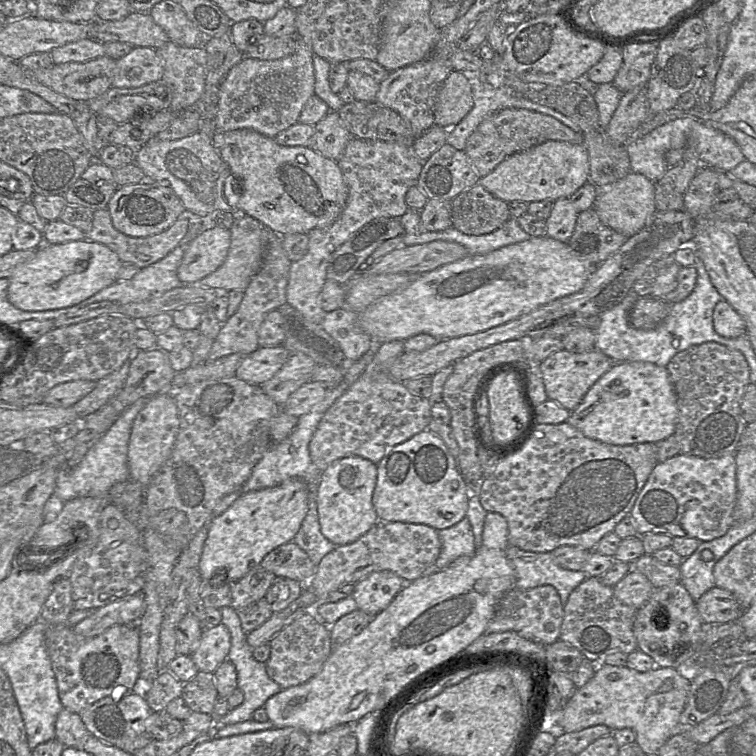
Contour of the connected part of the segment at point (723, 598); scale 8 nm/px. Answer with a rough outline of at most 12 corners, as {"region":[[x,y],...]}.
{"region":[[717,586],[695,604],[704,624],[742,615],[736,597]]}

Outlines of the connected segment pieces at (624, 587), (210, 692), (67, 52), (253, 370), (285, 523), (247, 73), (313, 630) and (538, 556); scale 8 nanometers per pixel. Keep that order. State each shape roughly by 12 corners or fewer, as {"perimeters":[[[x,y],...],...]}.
{"perimeters":[[[630,571],[614,586],[623,604],[638,610],[655,588]],[[199,671],[181,697],[192,711],[213,714],[219,698],[213,673]],[[82,39],[54,48],[53,64],[105,56],[104,44]],[[281,346],[259,347],[245,356],[235,377],[261,386],[291,354]],[[299,479],[242,495],[210,524],[202,580],[236,583],[294,540]],[[313,51],[248,56],[220,86],[216,131],[275,139],[315,94]],[[314,611],[270,640],[266,672],[282,690],[316,676],[333,650]],[[508,545],[514,588],[550,585],[563,607],[587,578],[558,566],[551,552]]]}

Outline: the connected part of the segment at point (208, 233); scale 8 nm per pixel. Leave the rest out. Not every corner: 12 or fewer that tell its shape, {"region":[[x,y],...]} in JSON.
{"region":[[207,225],[185,246],[177,275],[197,285],[225,261],[229,229]]}

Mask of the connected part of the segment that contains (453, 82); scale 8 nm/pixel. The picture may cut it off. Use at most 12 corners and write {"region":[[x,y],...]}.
{"region":[[452,70],[434,105],[434,123],[458,124],[473,108],[470,78]]}

